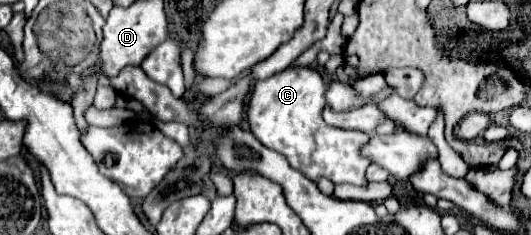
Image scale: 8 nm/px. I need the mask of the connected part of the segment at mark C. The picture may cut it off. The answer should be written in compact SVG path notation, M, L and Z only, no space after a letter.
M290 67L266 81L254 83L246 115L250 131L262 145L282 153L310 181L326 177L332 183L364 185L370 159L362 155L362 147L370 137L362 131L344 131L324 123L324 91L322 77L310 67Z

